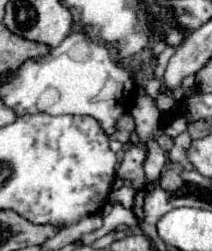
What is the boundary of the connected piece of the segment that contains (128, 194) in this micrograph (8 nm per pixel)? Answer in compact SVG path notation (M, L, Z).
M125 183L117 193L115 193L115 199L119 199L119 203L123 203L125 207L131 207L133 205L133 199L135 199L135 189L131 183Z

